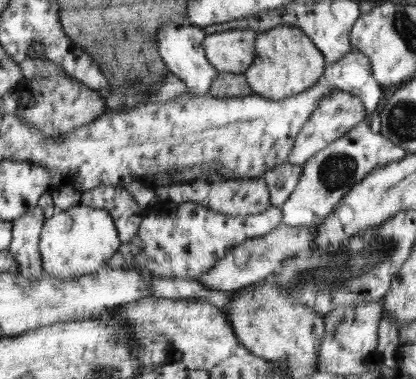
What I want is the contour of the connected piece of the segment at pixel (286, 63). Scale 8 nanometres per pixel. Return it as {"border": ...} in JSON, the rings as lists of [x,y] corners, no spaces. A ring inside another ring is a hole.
{"border":[[[276,26],[258,33],[255,51],[256,59],[243,75],[253,93],[269,100],[302,93],[314,87],[324,73],[326,61],[323,53],[300,28],[294,26]]]}

